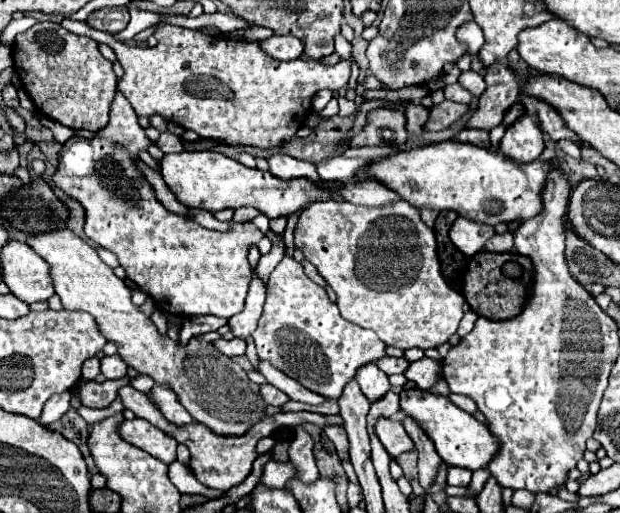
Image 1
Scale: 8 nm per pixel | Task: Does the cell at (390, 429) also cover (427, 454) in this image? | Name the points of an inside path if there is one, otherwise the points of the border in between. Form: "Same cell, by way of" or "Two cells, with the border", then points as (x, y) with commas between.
Two cells, with the border (401, 418), (405, 431), (407, 431), (407, 433), (411, 436), (411, 439), (415, 444), (415, 450)

